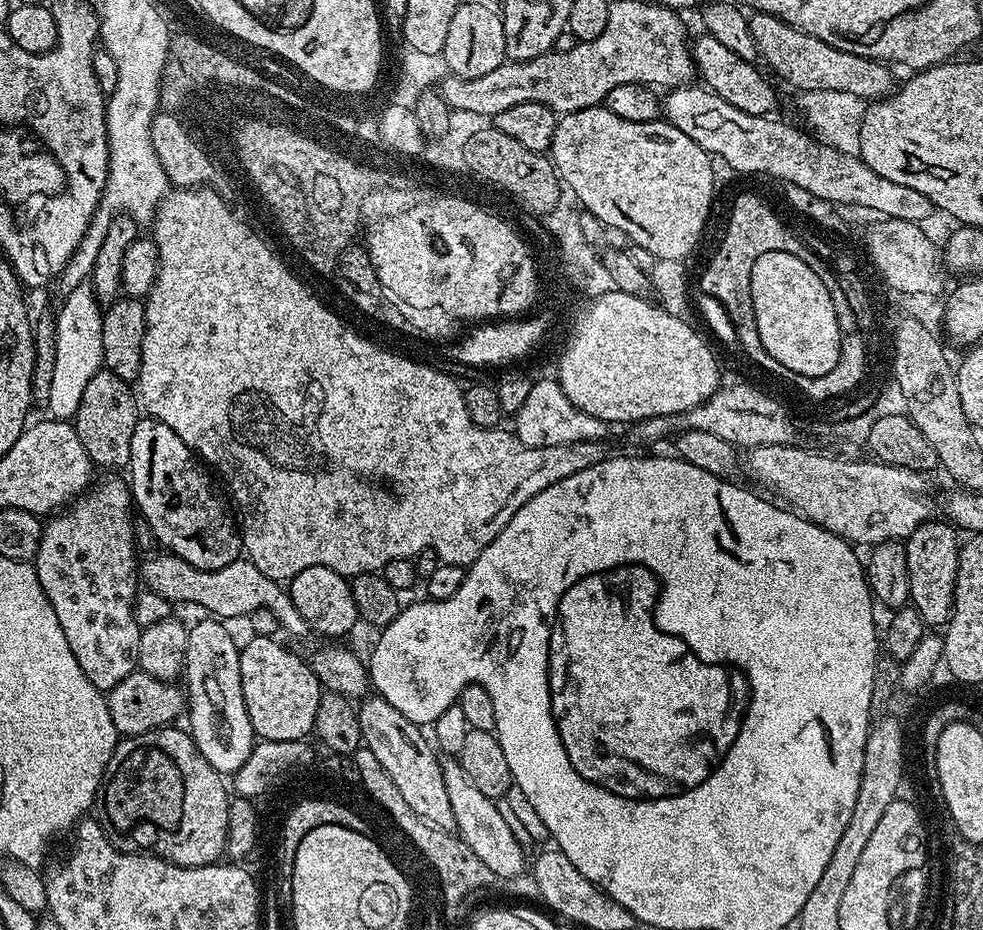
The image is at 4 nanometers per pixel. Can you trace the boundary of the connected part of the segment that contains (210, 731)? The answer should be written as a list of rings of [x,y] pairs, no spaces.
[[[204,618],[208,620],[200,620],[196,625],[188,628],[188,641],[186,642],[186,654],[184,655],[184,671],[182,680],[188,683],[186,687],[186,721],[187,727],[190,729],[190,735],[193,742],[198,746],[198,750],[202,754],[202,758],[206,758],[206,762],[210,762],[210,766],[214,766],[214,770],[221,774],[235,774],[243,763],[250,758],[252,747],[254,745],[254,733],[252,731],[252,723],[250,722],[250,714],[246,710],[246,702],[242,698],[242,674],[240,673],[240,648],[234,637],[228,633],[229,625],[221,622],[216,618]]]

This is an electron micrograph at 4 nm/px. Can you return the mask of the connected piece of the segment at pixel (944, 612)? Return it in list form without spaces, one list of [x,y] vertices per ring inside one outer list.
[[[933,518],[926,524],[920,524],[918,530],[914,530],[914,534],[910,534],[904,544],[906,566],[910,574],[910,604],[918,610],[918,614],[922,614],[924,623],[928,626],[947,625],[952,616],[962,547],[961,537],[956,537],[957,529],[951,523],[939,519]]]

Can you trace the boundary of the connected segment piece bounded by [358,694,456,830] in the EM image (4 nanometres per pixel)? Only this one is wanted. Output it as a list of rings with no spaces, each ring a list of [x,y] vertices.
[[[375,694],[369,695],[359,705],[358,711],[364,735],[363,743],[372,751],[374,758],[378,758],[378,762],[382,762],[382,770],[386,770],[386,774],[390,774],[390,778],[394,778],[394,786],[398,786],[402,798],[406,798],[410,810],[414,810],[414,814],[418,814],[423,820],[434,826],[449,830],[455,829],[454,810],[450,810],[450,798],[446,794],[446,782],[442,778],[440,769],[441,757],[438,755],[437,749],[430,743],[429,737],[427,740],[420,733],[423,732],[421,725],[410,722],[404,715],[398,714],[398,710],[394,710],[394,706],[390,706],[390,702],[386,702],[383,696]]]

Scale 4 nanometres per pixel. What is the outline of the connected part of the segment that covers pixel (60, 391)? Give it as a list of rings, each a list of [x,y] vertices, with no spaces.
[[[88,282],[82,283],[76,290],[71,290],[69,296],[64,298],[60,305],[62,305],[60,312],[57,311],[55,313],[57,328],[57,353],[55,355],[54,378],[51,383],[50,396],[46,403],[46,408],[49,408],[49,410],[52,411],[49,413],[51,413],[55,419],[71,421],[73,417],[75,417],[76,411],[78,410],[78,402],[82,402],[82,394],[86,391],[86,382],[90,382],[90,378],[94,378],[94,374],[100,371],[104,362],[104,359],[102,358],[102,305],[100,301],[96,299],[96,295],[92,293],[92,285]]]

